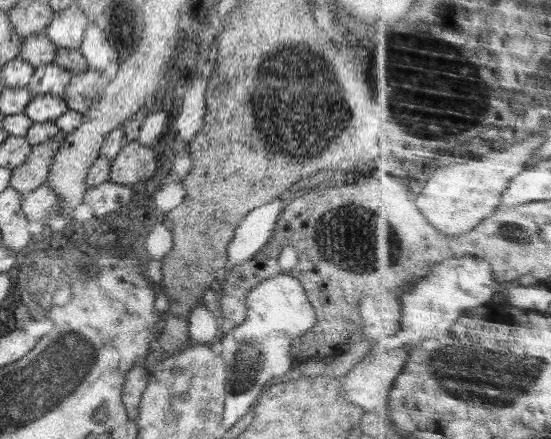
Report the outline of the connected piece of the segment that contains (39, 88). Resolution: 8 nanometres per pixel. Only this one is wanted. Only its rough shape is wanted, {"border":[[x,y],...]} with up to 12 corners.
{"border":[[53,62],[36,67],[28,89],[62,97],[73,73]]}

